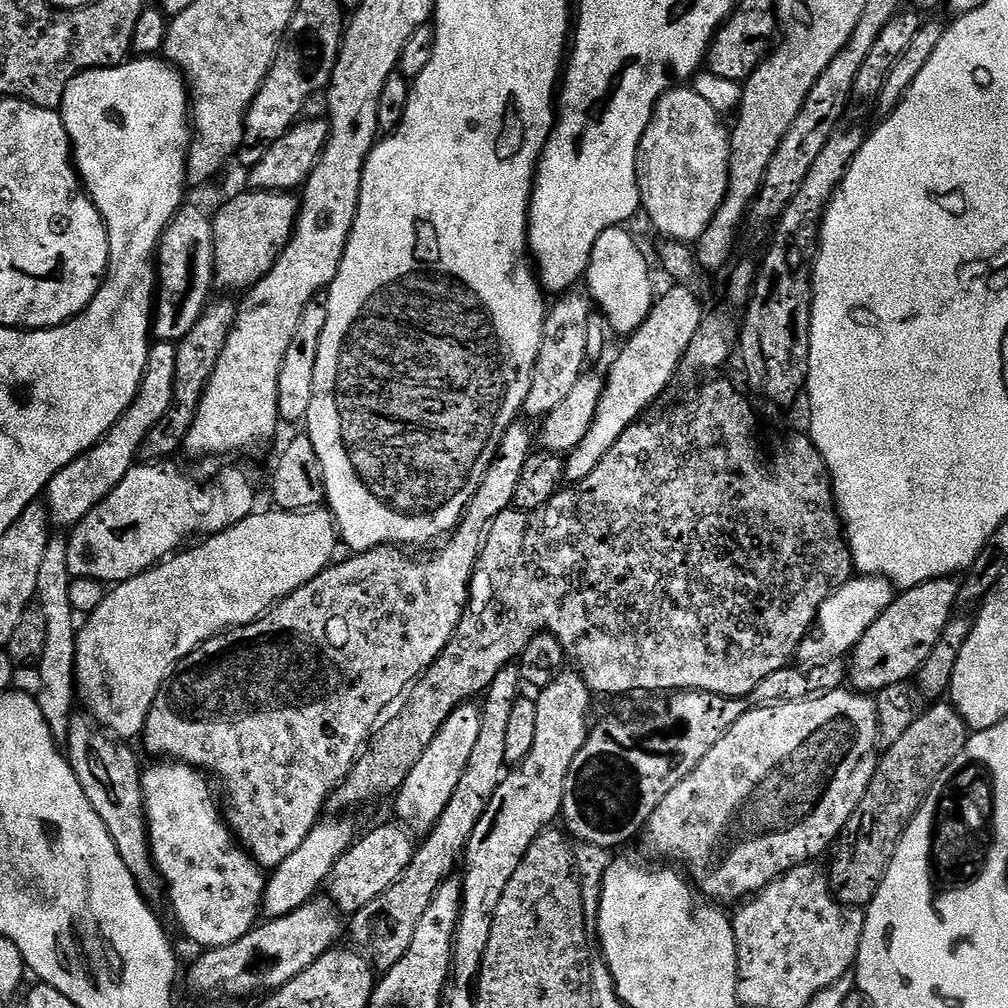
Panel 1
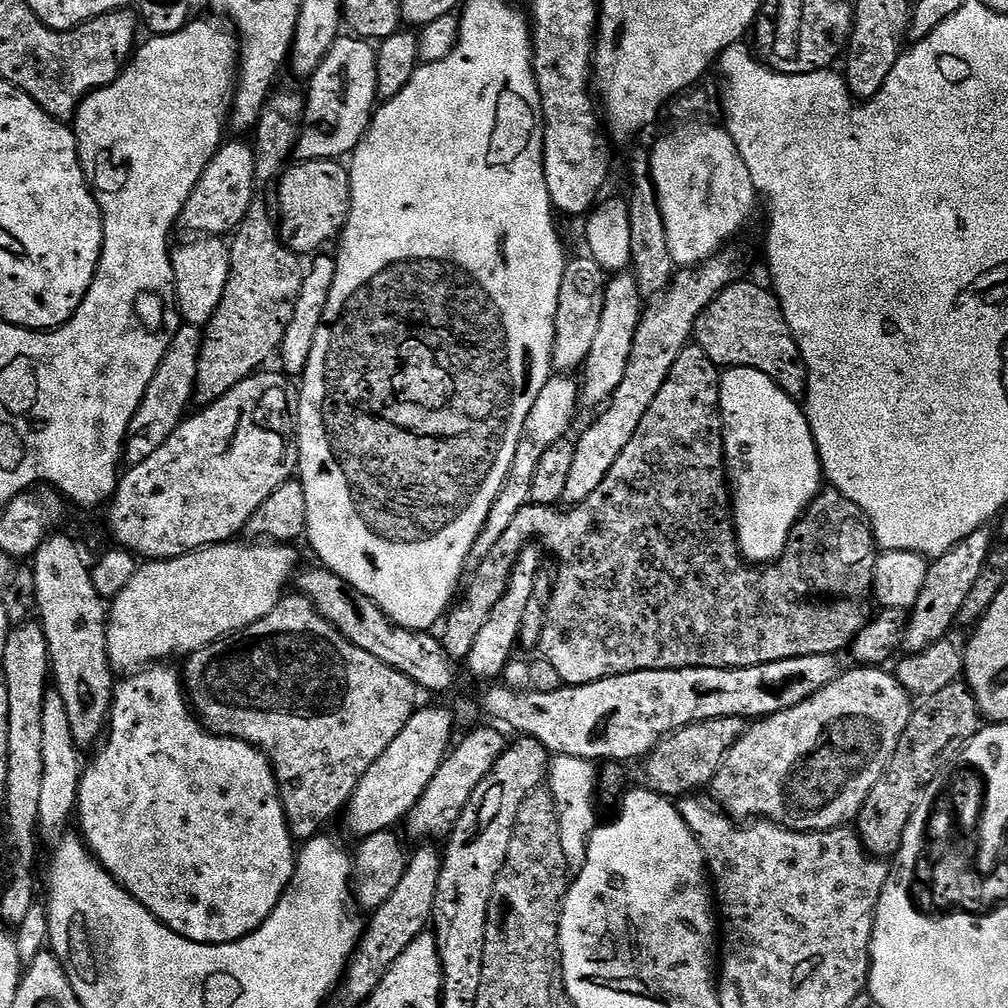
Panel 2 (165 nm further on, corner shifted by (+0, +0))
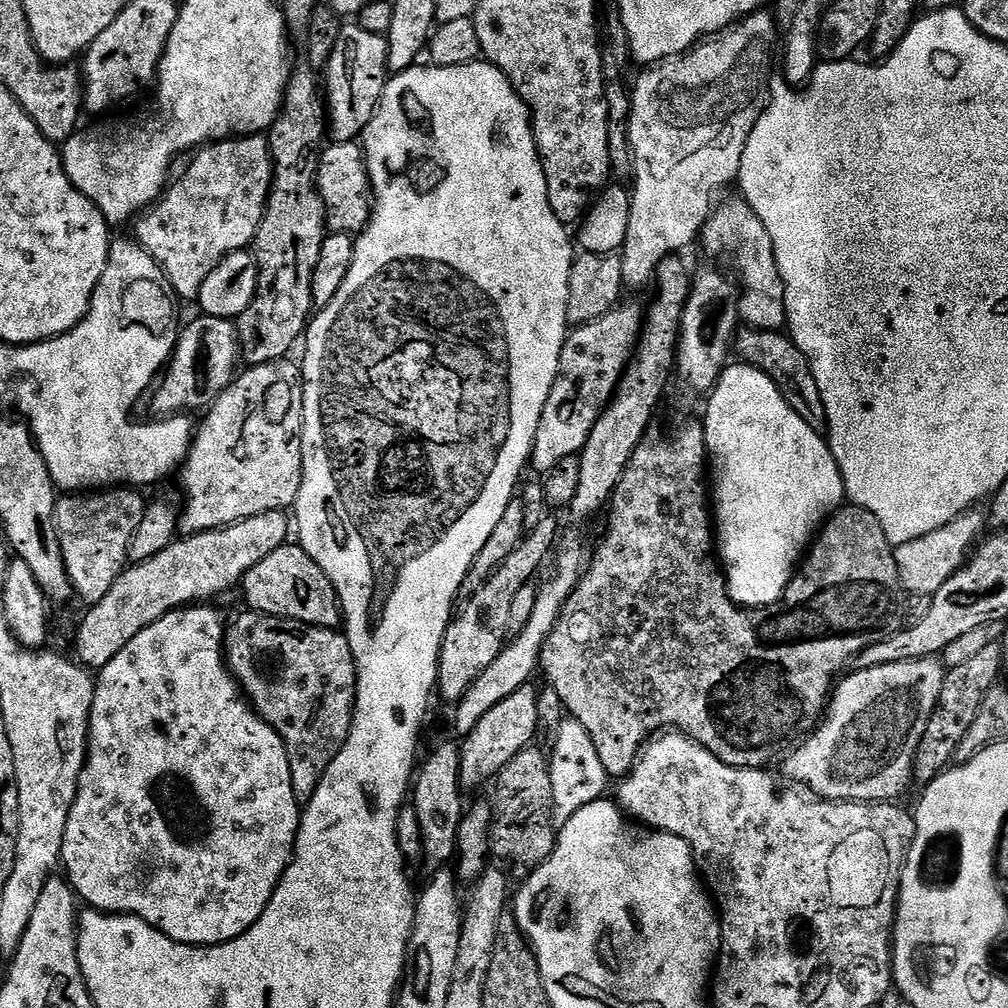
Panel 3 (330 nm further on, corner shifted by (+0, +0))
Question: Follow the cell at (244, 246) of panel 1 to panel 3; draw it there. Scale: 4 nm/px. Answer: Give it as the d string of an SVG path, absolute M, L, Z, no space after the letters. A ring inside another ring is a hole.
M350 140L332 142L321 151L320 165L316 171L316 189L324 203L327 227L332 232L363 232L372 216L373 201L370 199L368 163L364 161L364 149L359 143Z

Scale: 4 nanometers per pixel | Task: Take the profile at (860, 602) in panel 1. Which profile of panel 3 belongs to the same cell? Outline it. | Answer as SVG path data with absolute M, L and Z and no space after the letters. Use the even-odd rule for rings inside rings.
M973 506L967 512L960 512L958 518L946 522L946 526L930 530L930 534L922 534L922 538L914 538L914 542L895 545L896 566L905 593L917 592L932 597L935 592L942 590L942 586L946 586L946 582L950 582L956 571L964 567L970 549L981 535L979 532L986 528L986 516L980 510Z

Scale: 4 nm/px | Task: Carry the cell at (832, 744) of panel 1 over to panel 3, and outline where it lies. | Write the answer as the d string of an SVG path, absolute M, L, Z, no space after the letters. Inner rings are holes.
M936 658L849 671L833 687L826 711L814 731L805 735L804 744L785 758L783 775L821 800L892 802L900 798L896 796L913 783L912 764L916 761L918 742L944 689L945 671L945 665Z

